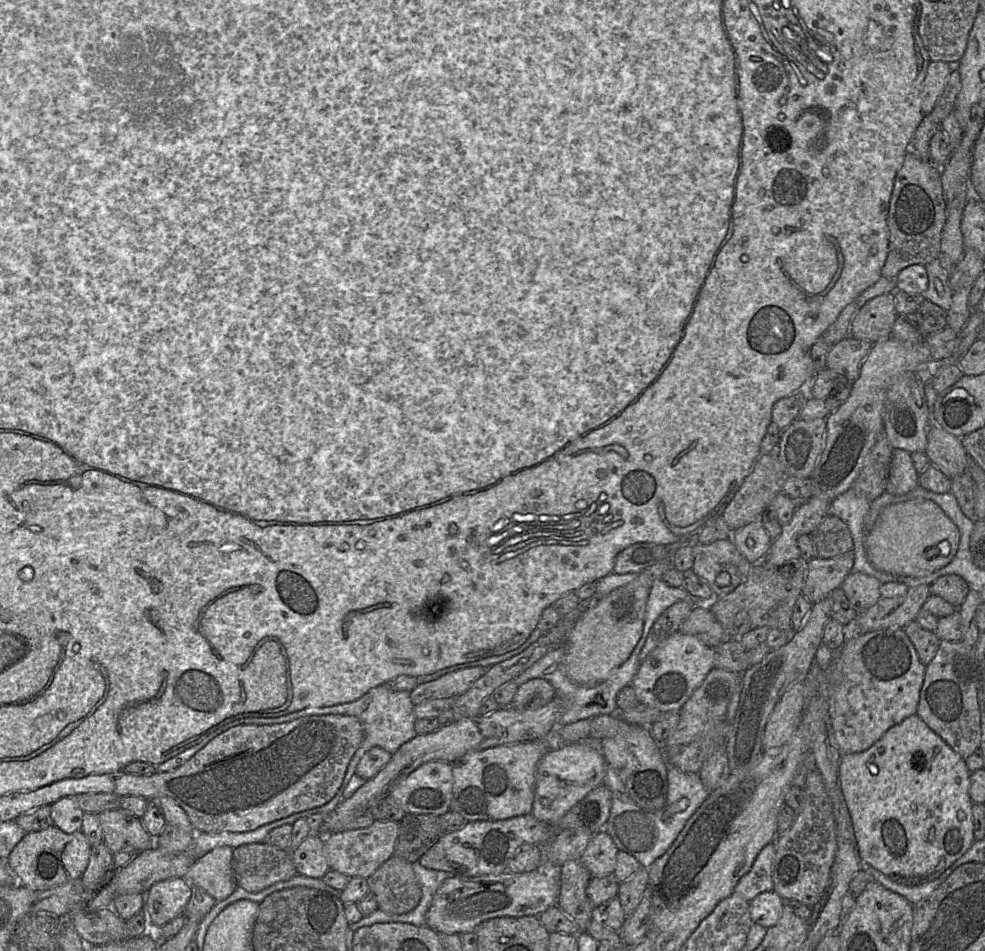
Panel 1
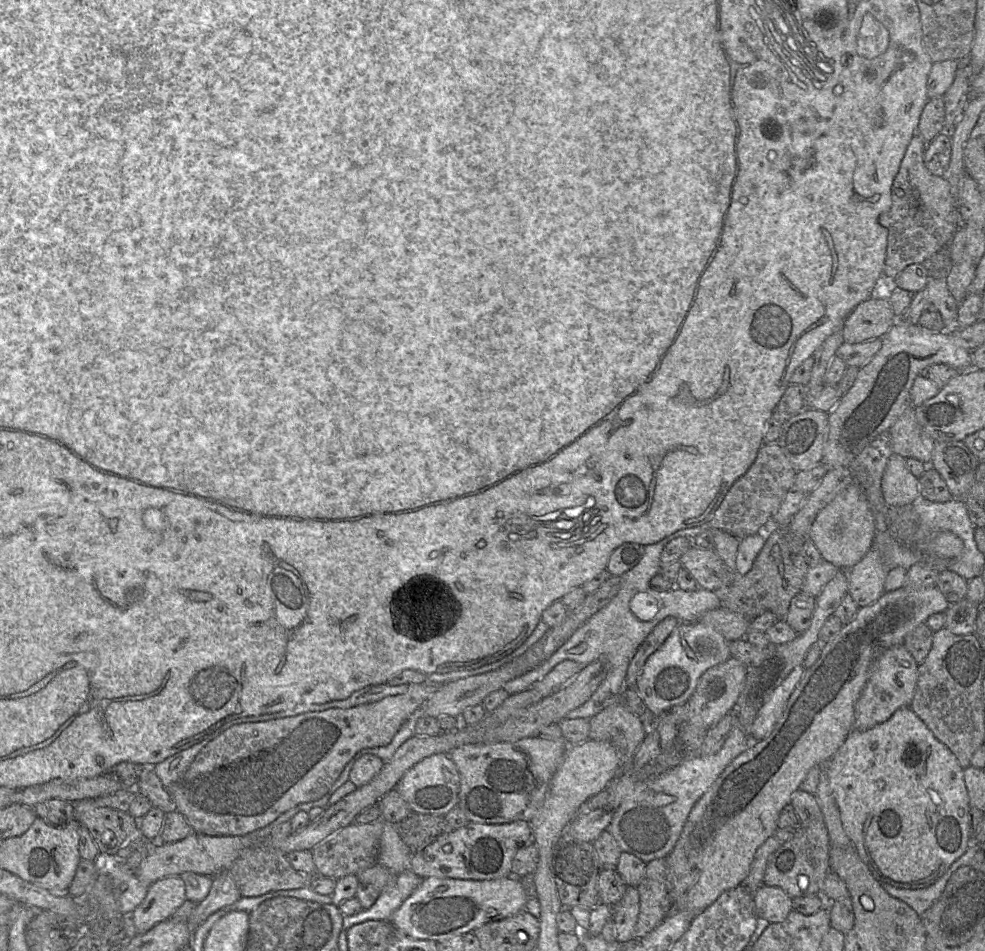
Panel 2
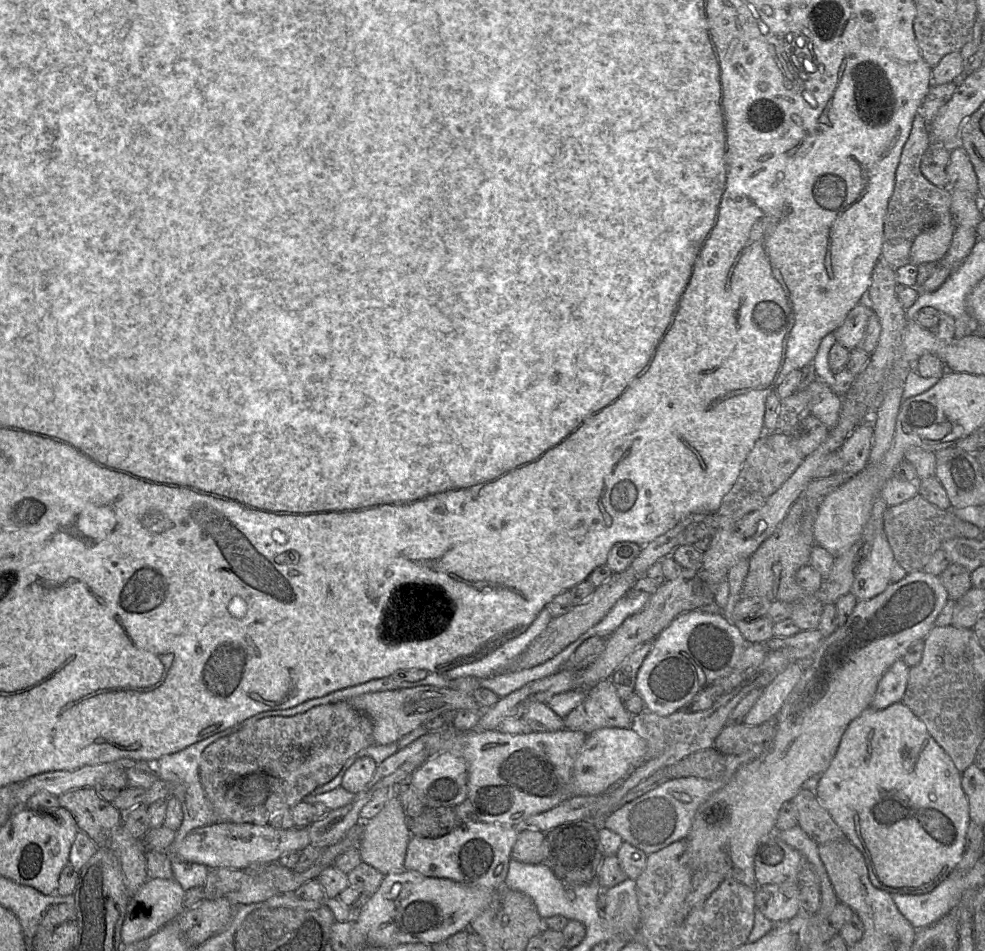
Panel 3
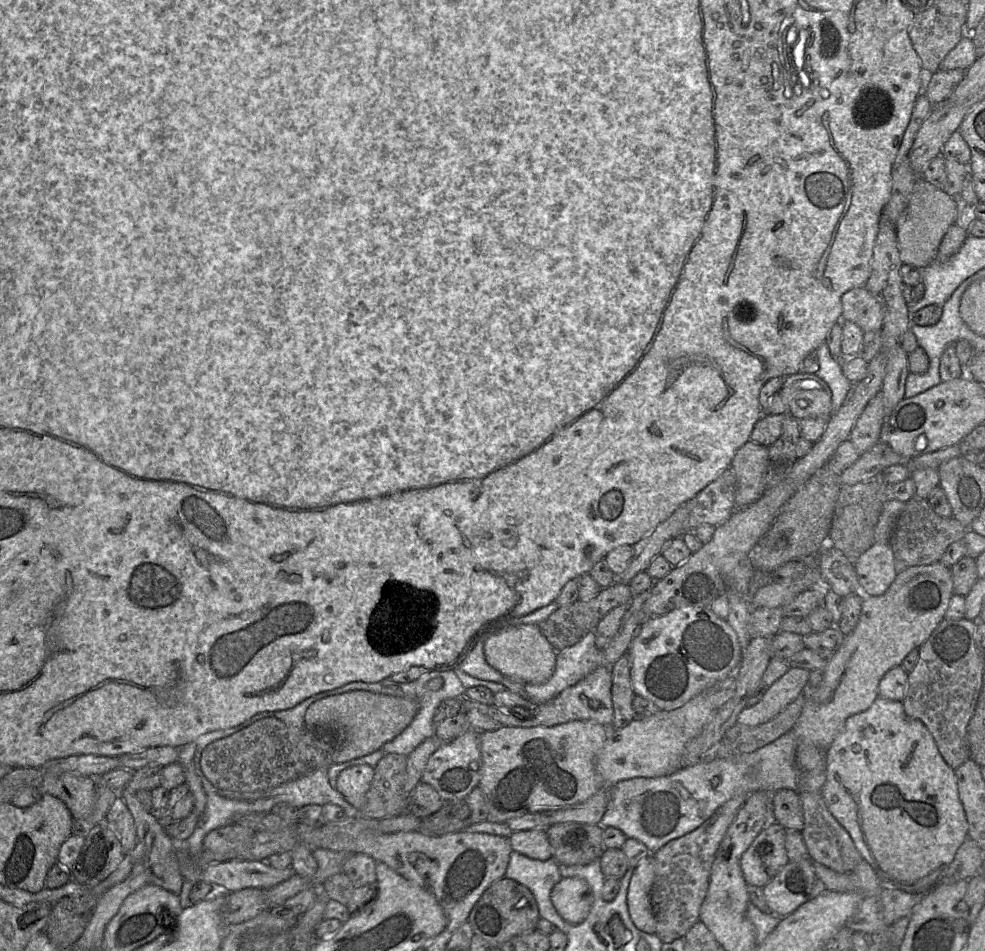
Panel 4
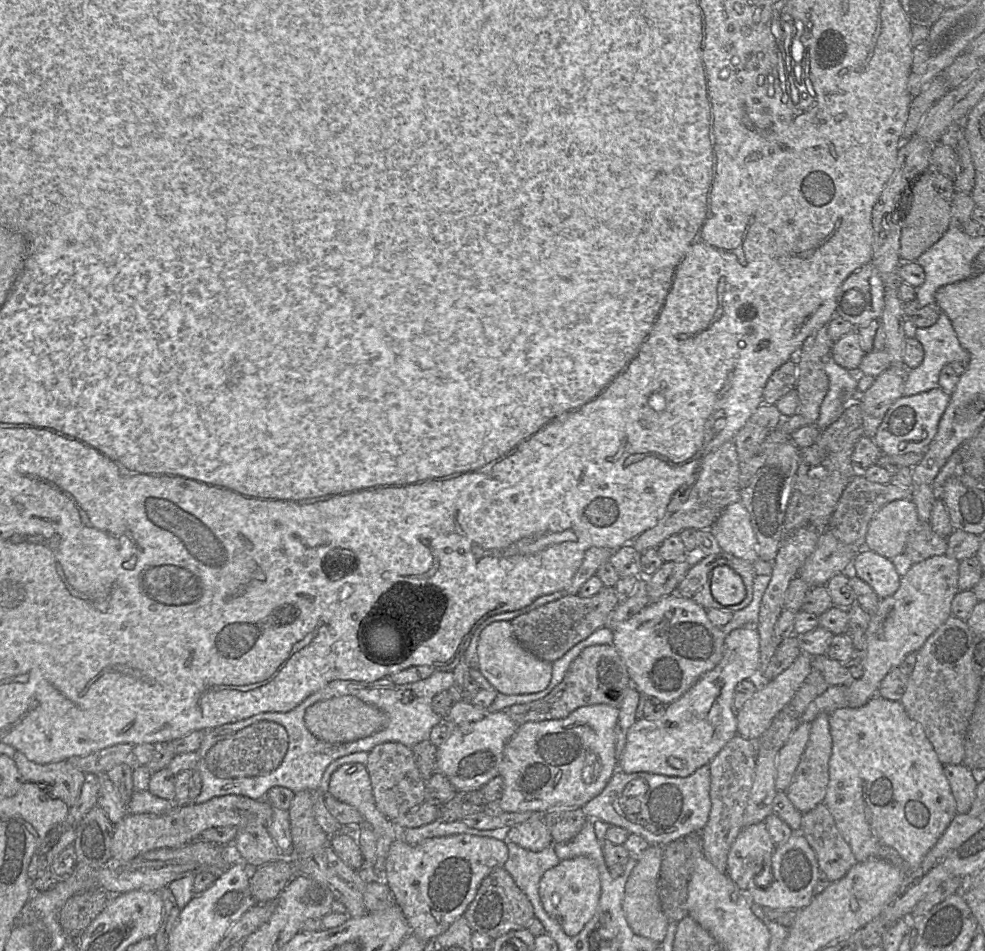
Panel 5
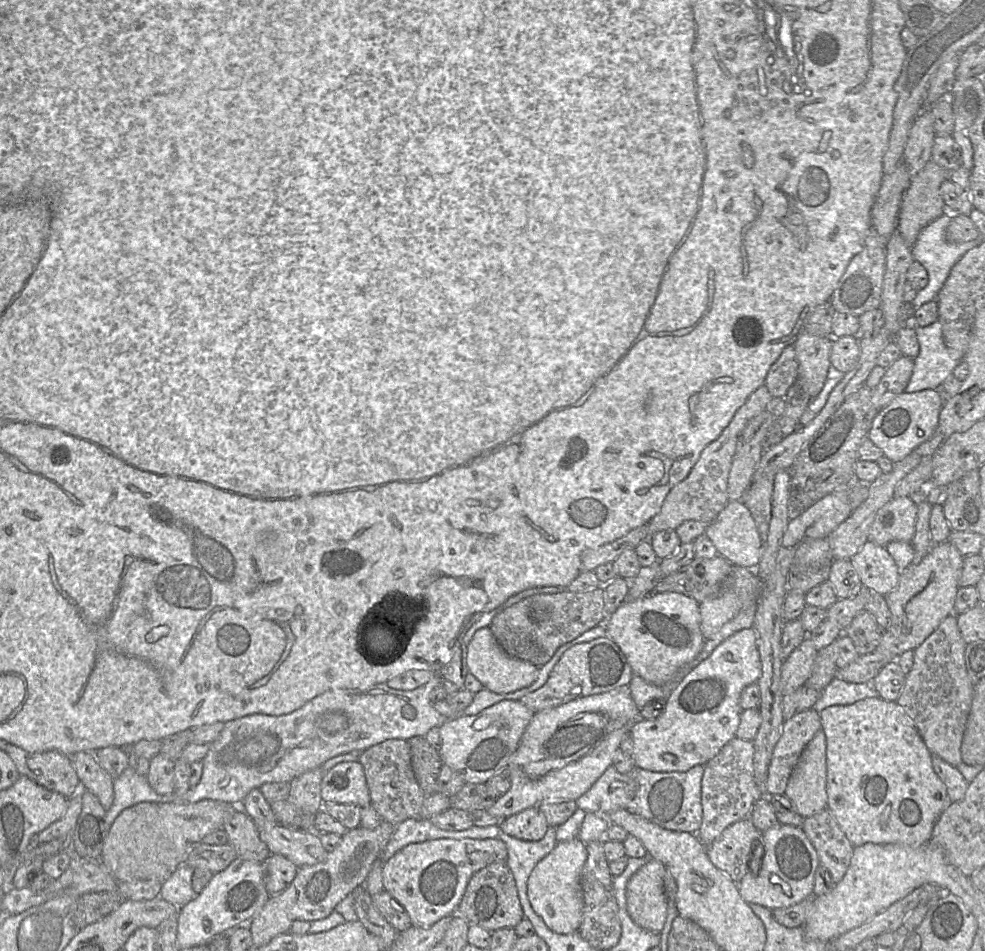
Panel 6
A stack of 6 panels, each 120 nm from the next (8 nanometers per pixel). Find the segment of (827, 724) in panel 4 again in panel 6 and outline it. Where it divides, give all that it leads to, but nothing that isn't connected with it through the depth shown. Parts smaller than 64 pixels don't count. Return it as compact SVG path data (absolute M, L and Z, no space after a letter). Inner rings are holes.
M949 541L933 545L918 563L902 571L898 586L885 596L890 610L890 623L883 630L875 651L889 652L897 659L907 650L915 650L932 634L941 621L954 613L964 557Z

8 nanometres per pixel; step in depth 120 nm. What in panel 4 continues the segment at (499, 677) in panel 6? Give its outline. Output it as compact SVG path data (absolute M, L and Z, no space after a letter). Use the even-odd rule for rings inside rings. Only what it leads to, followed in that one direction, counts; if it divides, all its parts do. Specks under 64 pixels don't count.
M536 624L509 625L500 634L484 639L487 663L511 680L526 684L542 684L552 676L556 665L556 651Z

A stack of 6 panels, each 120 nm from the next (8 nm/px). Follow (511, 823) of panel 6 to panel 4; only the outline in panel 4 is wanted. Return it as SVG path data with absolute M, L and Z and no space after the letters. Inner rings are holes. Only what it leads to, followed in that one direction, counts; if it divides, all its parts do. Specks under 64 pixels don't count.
M545 829L512 831L508 838L512 850L524 856L541 861L552 858L552 847Z

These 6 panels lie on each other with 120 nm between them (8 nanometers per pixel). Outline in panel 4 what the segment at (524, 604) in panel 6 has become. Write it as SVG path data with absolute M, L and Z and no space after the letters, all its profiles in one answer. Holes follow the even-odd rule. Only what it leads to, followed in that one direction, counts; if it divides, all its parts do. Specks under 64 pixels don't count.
M615 581L608 587L602 588L596 596L589 600L577 600L570 605L558 607L545 621L536 624L536 626L554 650L559 652L577 643L588 632L595 631L599 621L608 612L622 604L629 604L632 597L628 584Z

